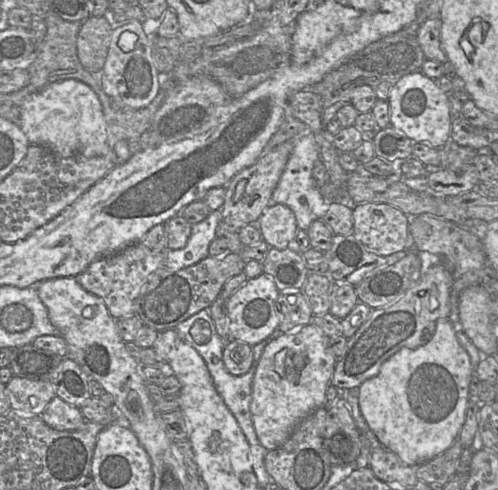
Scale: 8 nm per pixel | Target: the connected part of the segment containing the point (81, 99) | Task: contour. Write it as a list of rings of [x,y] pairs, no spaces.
[[[80,80],[56,81],[30,94],[20,106],[20,118],[20,127],[30,144],[46,147],[59,156],[102,156],[111,149],[101,102],[93,89]]]

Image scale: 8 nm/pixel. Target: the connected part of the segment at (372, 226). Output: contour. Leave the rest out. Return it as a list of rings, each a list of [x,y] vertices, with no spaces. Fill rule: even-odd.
[[[361,203],[352,209],[353,235],[371,253],[380,256],[406,250],[408,218],[386,203]]]

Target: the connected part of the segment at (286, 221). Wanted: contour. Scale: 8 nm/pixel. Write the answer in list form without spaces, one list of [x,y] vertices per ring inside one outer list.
[[[269,204],[258,219],[262,240],[271,248],[285,249],[296,236],[295,215],[284,204]]]

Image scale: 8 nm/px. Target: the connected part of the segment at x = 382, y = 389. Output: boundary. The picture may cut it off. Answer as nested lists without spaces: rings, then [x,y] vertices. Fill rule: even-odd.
[[[440,319],[430,340],[415,349],[403,347],[380,368],[379,373],[359,387],[359,407],[379,442],[406,465],[416,468],[446,451],[459,438],[470,398],[469,385],[474,374],[470,357],[459,343],[454,325]]]

